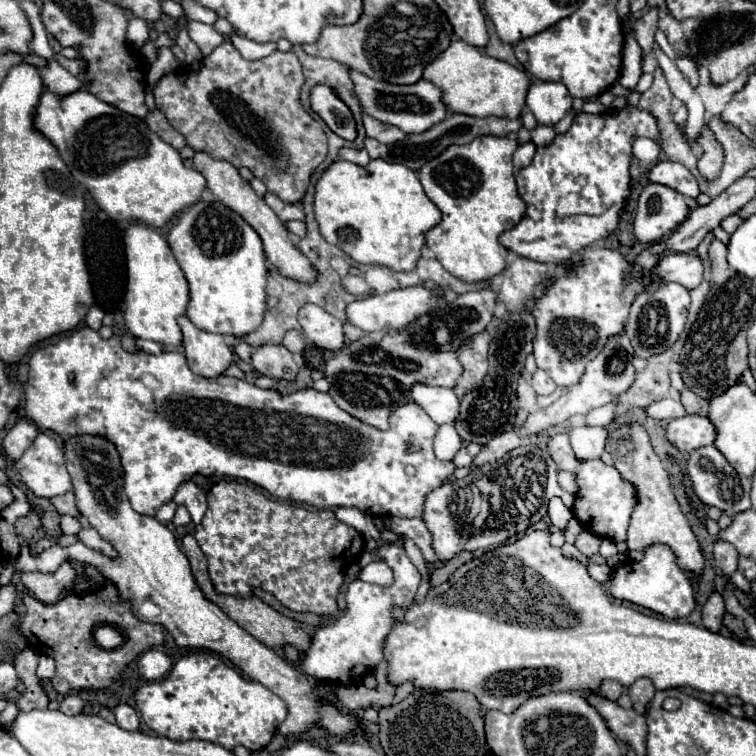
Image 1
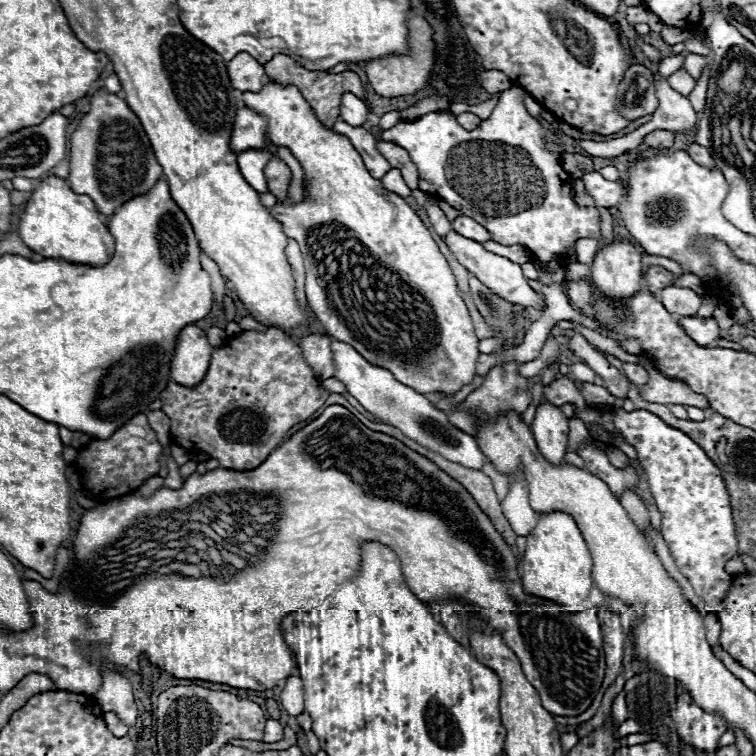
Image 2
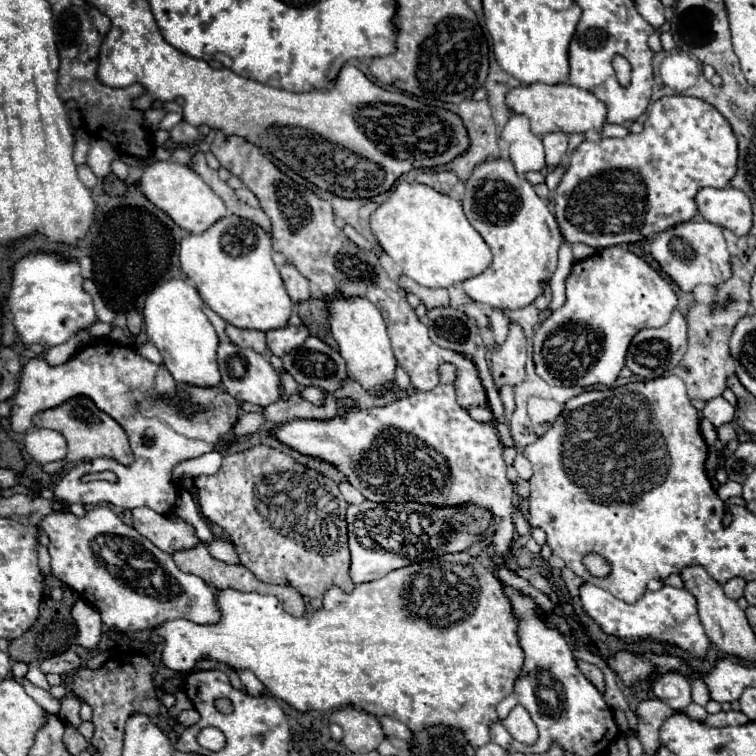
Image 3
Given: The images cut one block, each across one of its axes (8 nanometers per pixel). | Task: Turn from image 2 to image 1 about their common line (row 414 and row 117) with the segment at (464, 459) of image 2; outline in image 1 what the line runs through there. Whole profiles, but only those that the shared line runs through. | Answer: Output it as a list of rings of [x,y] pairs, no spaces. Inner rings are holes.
[[[350,70],[350,76],[352,76],[352,82],[356,84],[356,94],[360,96],[360,102],[364,104],[364,112],[378,118],[380,122],[398,126],[406,134],[426,132],[434,124],[442,122],[448,114],[448,108],[442,102],[442,90],[428,80],[420,80],[410,86],[398,86],[398,84],[378,82],[356,70]]]

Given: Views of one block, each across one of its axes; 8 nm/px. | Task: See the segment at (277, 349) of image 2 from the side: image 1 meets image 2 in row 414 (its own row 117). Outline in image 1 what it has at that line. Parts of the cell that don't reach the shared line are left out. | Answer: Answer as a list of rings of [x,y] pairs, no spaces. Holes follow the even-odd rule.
[[[220,44],[204,58],[198,72],[166,74],[154,88],[156,106],[166,114],[168,122],[186,138],[186,144],[196,152],[206,152],[216,160],[226,160],[236,168],[246,166],[266,188],[288,204],[304,198],[312,172],[324,162],[328,144],[322,126],[302,108],[300,88],[304,84],[302,66],[294,52],[272,52],[262,60],[244,60],[230,44]]]

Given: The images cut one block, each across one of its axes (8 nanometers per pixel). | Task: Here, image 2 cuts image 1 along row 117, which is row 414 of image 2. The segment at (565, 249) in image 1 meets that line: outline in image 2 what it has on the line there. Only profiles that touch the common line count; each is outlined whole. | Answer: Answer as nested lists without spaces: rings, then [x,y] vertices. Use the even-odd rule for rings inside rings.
[[[576,408],[574,416],[582,418],[586,426],[598,422],[608,432],[622,434],[636,448],[638,460],[644,468],[644,476],[650,484],[650,492],[662,514],[662,534],[676,560],[676,566],[690,580],[690,584],[708,604],[708,608],[718,608],[726,598],[732,582],[732,576],[724,570],[724,564],[738,554],[738,546],[730,498],[716,464],[684,432],[664,424],[658,416],[646,410],[626,412],[622,408]]]

